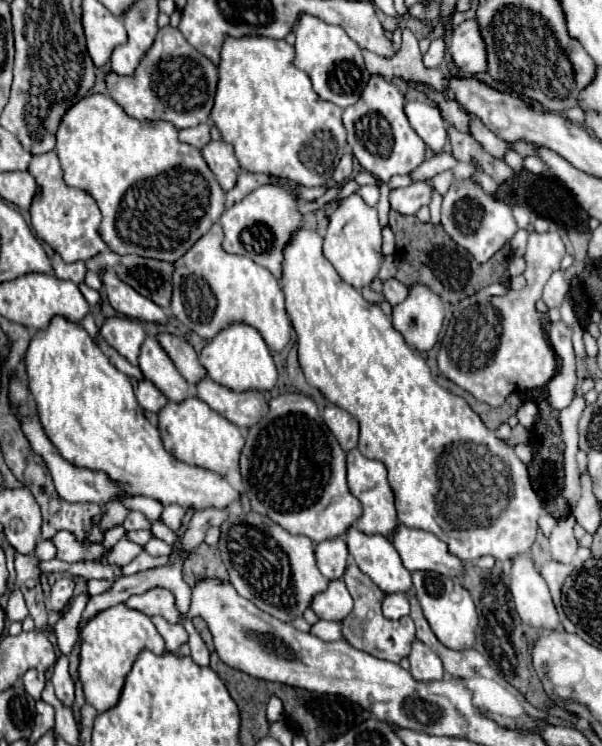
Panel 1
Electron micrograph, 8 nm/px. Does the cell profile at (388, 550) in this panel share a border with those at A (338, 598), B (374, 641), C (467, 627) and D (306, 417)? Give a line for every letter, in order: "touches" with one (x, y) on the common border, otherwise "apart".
A: apart
B: touches (366, 574)
C: touches (412, 582)
D: touches (348, 530)

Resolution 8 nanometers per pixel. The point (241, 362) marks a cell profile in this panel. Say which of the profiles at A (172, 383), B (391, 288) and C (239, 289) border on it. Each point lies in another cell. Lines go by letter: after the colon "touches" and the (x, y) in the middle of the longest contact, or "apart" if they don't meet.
A: apart
B: apart
C: touches (248, 324)

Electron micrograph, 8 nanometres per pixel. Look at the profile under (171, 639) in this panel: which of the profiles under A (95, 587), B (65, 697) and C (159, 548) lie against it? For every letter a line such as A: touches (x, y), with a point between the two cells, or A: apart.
A: apart
B: apart
C: apart

